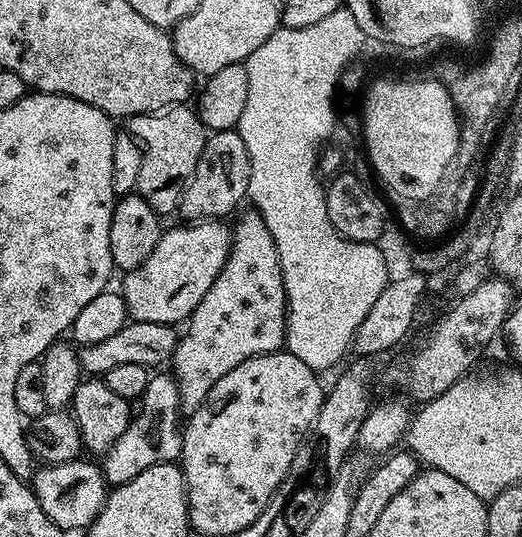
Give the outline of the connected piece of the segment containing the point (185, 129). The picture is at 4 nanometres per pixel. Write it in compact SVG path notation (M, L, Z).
M172 107L161 113L142 113L130 118L129 132L143 146L141 175L137 175L138 193L160 215L174 214L183 198L183 189L195 175L197 159L205 147L209 133L191 107Z

